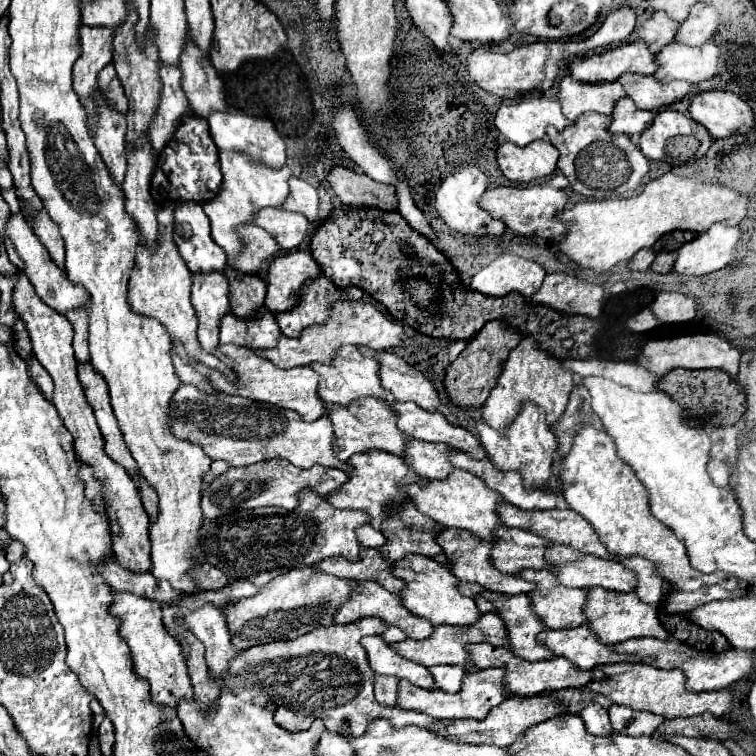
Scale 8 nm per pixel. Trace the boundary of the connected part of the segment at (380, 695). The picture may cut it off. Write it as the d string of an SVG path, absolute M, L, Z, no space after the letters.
M375 675L375 699L379 705L395 707L397 705L397 683L399 679L389 675Z

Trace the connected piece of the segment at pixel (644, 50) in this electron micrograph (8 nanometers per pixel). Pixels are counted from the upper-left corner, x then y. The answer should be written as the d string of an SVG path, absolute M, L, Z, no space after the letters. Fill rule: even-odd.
M633 41L621 47L613 47L601 55L577 59L569 65L573 79L589 83L617 81L623 73L653 75L657 67L659 63L645 41Z

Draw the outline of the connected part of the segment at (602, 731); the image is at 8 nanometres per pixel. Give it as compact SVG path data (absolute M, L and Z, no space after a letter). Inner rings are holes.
M589 703L587 707L583 707L579 717L583 719L583 723L591 735L611 735L613 733L607 709L603 709L599 703Z

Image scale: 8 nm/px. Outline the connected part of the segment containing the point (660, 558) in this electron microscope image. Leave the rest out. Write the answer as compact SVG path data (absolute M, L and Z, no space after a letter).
M583 425L573 437L571 451L555 461L555 467L561 481L561 495L565 497L567 505L573 511L579 511L591 523L611 553L641 555L653 561L659 575L681 591L697 591L707 585L721 585L727 591L737 589L739 581L733 575L703 575L689 565L685 543L677 539L667 525L651 515L647 489L635 477L631 467L617 455L613 439L603 429Z

